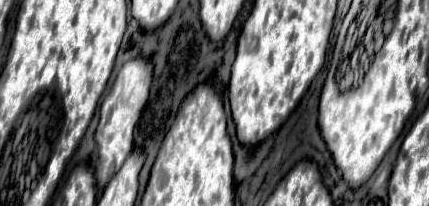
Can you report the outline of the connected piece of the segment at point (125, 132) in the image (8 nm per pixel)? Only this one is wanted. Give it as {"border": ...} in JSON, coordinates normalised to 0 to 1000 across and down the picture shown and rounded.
{"border":[[[312,282],[284,320],[275,379],[238,495],[233,592],[224,621],[224,709],[228,709],[228,796],[224,796],[224,883],[228,913],[242,913],[256,864],[284,816],[289,777],[312,718],[312,621],[331,563],[331,524],[345,495],[345,447],[354,408],[354,311],[340,282]]]}

